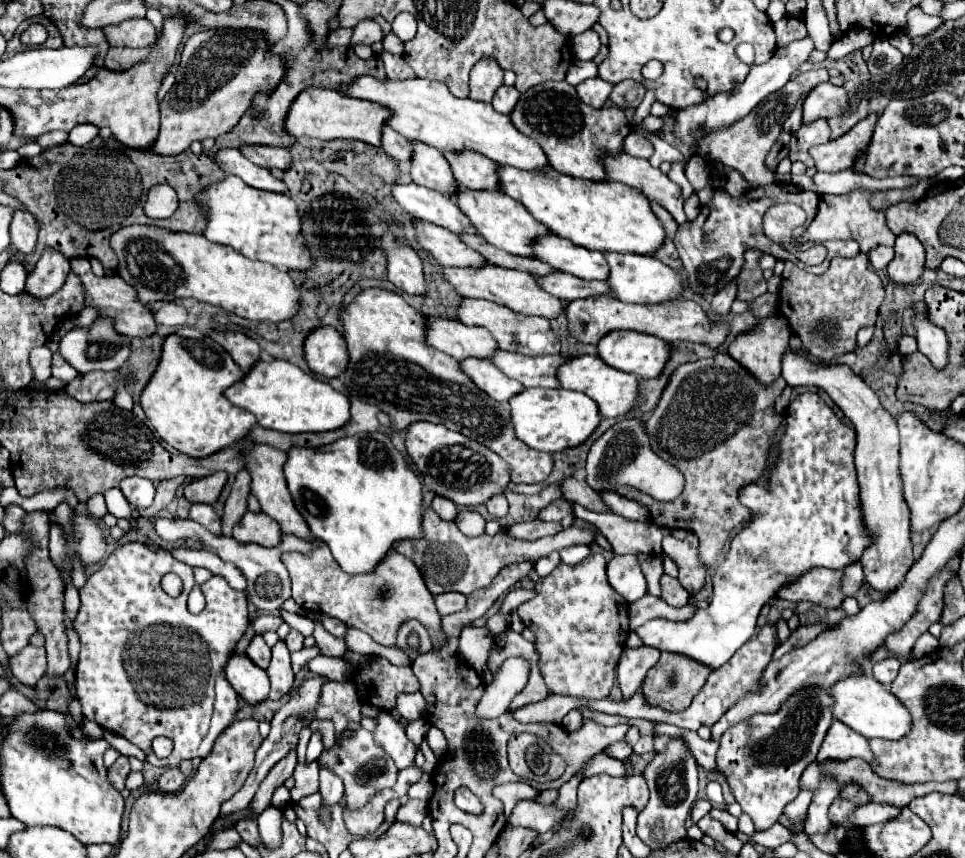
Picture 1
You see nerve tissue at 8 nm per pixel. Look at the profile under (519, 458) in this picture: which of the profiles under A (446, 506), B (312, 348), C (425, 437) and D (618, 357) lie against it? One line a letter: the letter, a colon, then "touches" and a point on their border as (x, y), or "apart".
A: apart
B: touches (345, 348)
C: touches (468, 437)
D: apart

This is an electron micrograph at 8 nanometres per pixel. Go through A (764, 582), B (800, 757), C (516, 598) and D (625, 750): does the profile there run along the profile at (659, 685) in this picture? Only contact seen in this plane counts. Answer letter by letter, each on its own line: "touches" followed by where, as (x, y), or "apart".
A: touches (689, 657)
B: apart
C: apart
D: apart

